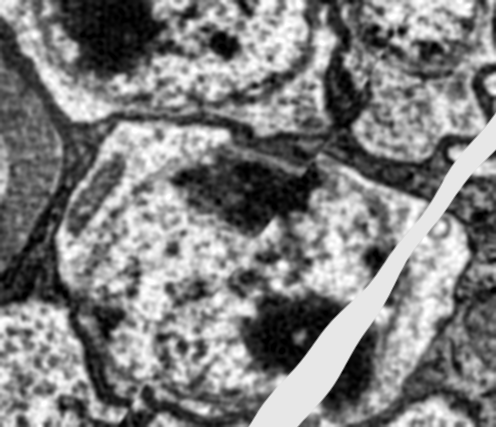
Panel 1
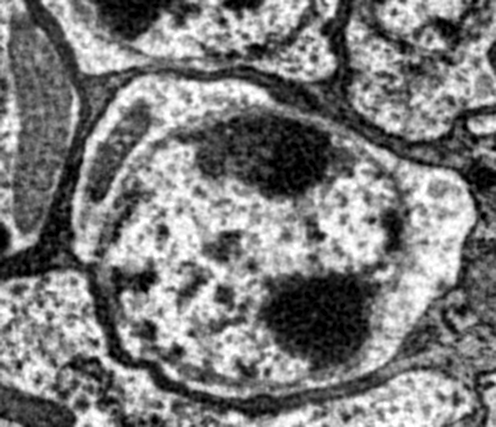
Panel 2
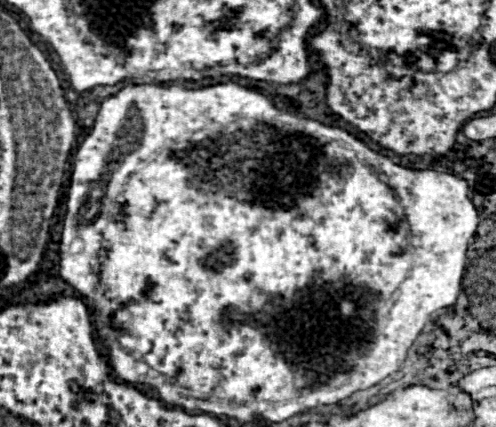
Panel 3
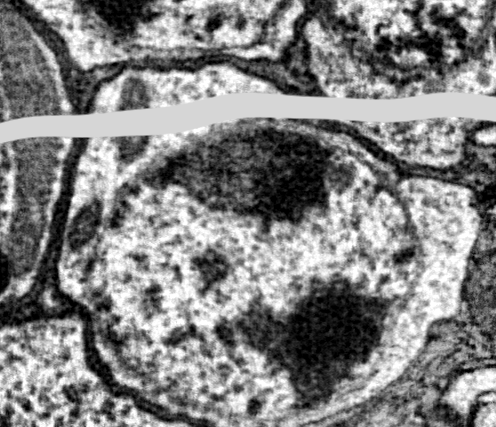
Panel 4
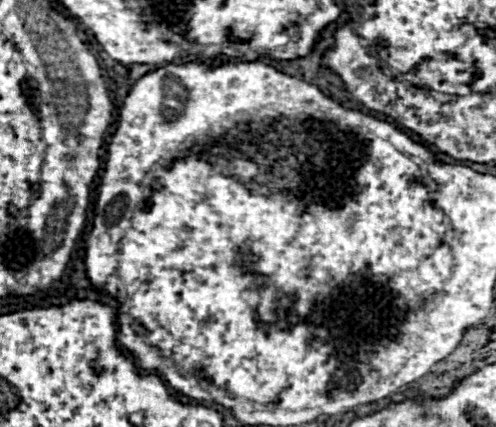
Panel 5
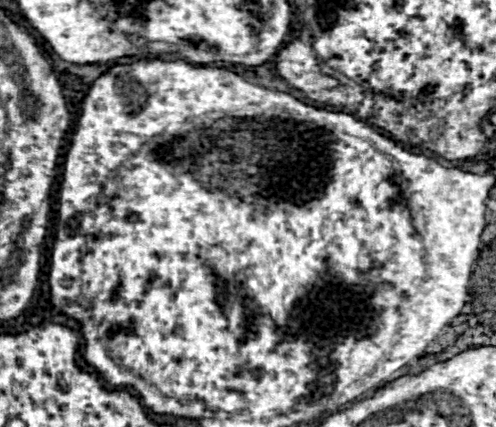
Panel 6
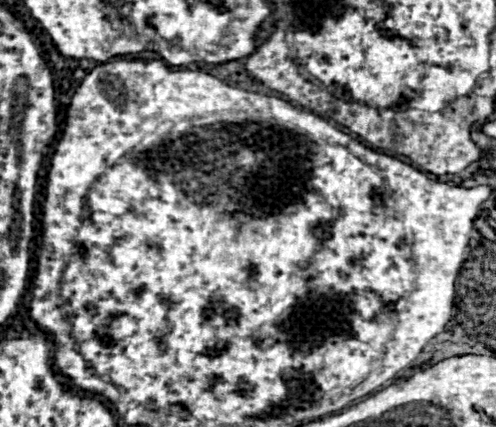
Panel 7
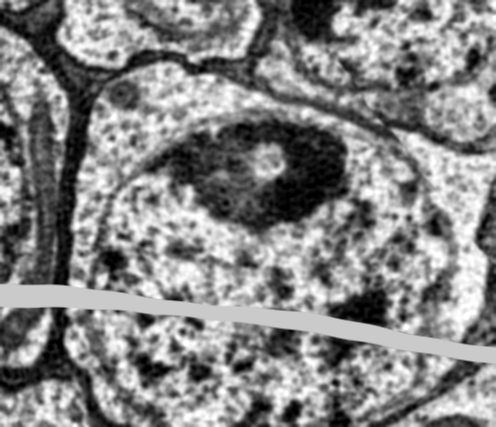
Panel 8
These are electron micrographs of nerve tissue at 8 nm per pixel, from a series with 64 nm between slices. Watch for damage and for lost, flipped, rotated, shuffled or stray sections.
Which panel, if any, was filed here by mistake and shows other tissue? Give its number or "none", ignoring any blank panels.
none

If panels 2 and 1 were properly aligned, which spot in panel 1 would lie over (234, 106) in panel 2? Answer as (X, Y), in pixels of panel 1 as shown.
(210, 145)

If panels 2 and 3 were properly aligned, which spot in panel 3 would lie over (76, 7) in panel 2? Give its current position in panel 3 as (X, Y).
(64, 28)

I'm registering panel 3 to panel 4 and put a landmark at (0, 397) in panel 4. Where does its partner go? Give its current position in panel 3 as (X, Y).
(0, 390)

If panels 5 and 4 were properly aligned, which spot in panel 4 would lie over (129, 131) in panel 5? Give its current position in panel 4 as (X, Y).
(93, 153)

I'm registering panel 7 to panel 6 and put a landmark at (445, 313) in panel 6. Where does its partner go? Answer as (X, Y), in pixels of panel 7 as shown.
(430, 323)

